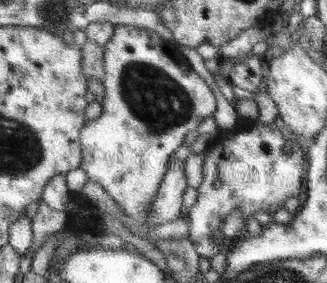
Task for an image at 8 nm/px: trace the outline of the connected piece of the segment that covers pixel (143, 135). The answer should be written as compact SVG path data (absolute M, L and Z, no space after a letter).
M122 24L115 25L113 36L109 43L104 46L104 78L102 83L105 87L105 95L100 104L103 106L103 112L93 119L93 122L86 123L81 129L80 144L81 144L81 161L80 167L87 174L88 179L97 181L105 189L105 193L115 201L115 203L124 211L124 215L135 219L135 221L148 222L148 209L152 201L155 199L158 192L161 180L164 178L165 172L168 168L168 163L174 155L177 148L182 145L187 133L194 131L207 116L213 116L216 111L217 100L211 92L207 83L190 67L184 57L181 55L177 47L174 47L173 40L166 41L165 39L157 36L149 29L138 29L133 26L123 26Z

